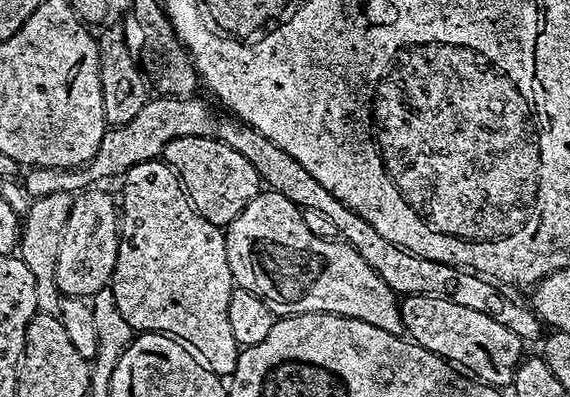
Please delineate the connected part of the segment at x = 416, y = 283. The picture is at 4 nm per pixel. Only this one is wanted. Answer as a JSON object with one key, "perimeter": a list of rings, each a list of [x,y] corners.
{"perimeter":[[[162,94],[149,99],[131,122],[125,122],[119,127],[108,127],[101,138],[97,154],[93,154],[93,158],[80,168],[31,168],[27,176],[29,197],[36,198],[58,192],[78,194],[90,189],[96,182],[103,182],[99,180],[107,180],[110,176],[122,177],[124,172],[141,162],[160,159],[165,146],[169,146],[173,138],[213,138],[233,146],[233,150],[237,150],[241,158],[247,159],[259,171],[260,181],[270,191],[285,194],[285,198],[289,198],[289,202],[293,202],[301,210],[317,210],[320,214],[325,214],[325,218],[332,220],[343,243],[355,248],[357,254],[361,254],[361,258],[365,258],[365,262],[369,262],[369,266],[377,272],[377,278],[381,278],[381,282],[385,282],[385,286],[389,286],[389,290],[393,290],[396,296],[454,298],[457,306],[469,306],[469,310],[481,310],[481,314],[489,314],[489,318],[513,330],[513,334],[517,334],[519,340],[538,341],[544,335],[545,325],[534,308],[526,303],[518,304],[517,301],[495,292],[496,285],[490,279],[470,270],[454,268],[451,264],[421,258],[417,254],[398,248],[396,244],[389,242],[389,238],[381,238],[381,234],[377,234],[377,230],[373,230],[373,226],[369,226],[365,218],[361,218],[349,206],[333,198],[333,194],[329,194],[329,190],[325,190],[325,186],[321,186],[321,182],[317,182],[317,178],[313,178],[313,174],[309,174],[309,170],[305,170],[305,166],[301,166],[297,158],[285,154],[281,146],[269,142],[265,134],[253,130],[253,126],[249,126],[238,116],[224,114],[222,111],[214,112],[205,101],[199,99]]]}

